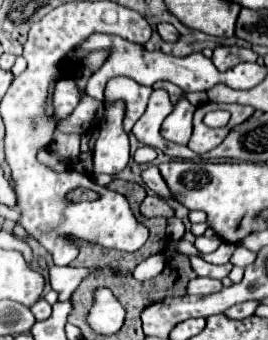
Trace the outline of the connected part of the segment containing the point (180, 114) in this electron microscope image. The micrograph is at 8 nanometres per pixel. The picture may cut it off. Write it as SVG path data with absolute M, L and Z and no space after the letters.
M183 94L169 117L163 121L164 138L180 145L187 145L193 131L192 119L195 105Z

